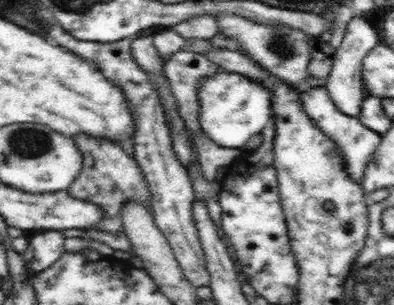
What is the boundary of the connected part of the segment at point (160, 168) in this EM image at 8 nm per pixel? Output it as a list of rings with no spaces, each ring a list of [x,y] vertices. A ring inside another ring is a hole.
[[[46,16],[42,20],[46,22],[45,29],[49,38],[53,38],[57,44],[69,48],[71,52],[81,54],[88,61],[95,62],[95,66],[103,72],[104,76],[123,91],[126,104],[128,104],[130,112],[136,120],[136,134],[132,139],[135,149],[133,158],[137,161],[137,165],[139,165],[139,169],[145,177],[145,182],[149,185],[154,222],[171,245],[172,251],[189,282],[195,288],[209,285],[210,272],[206,267],[206,258],[193,217],[195,195],[193,187],[191,187],[191,179],[189,179],[185,165],[174,154],[173,140],[170,137],[170,130],[167,128],[167,118],[158,92],[154,88],[154,84],[150,82],[148,74],[144,72],[142,66],[131,55],[131,42],[135,38],[147,36],[147,34],[153,34],[154,36],[163,32],[163,30],[167,30],[167,27],[165,25],[155,25],[146,28],[144,31],[139,31],[133,37],[127,37],[112,43],[93,43],[71,36],[57,22],[47,22],[45,18]]]

